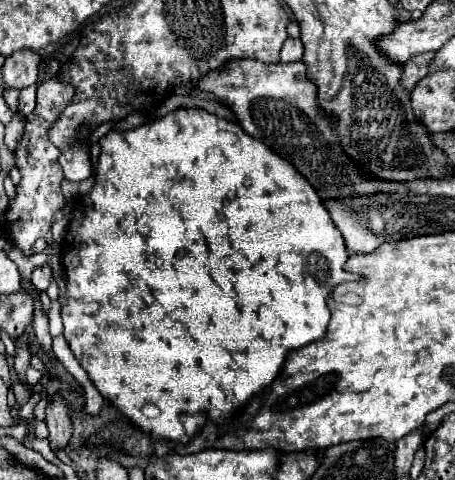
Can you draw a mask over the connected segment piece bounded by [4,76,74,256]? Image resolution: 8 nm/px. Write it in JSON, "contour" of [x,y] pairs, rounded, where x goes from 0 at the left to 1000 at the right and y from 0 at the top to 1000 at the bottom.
{"contour":[[[123,158],[97,167],[84,179],[84,204],[79,204],[79,225],[75,233],[57,246],[57,267],[53,267],[53,283],[40,296],[35,308],[35,346],[48,363],[44,383],[35,388],[35,413],[22,421],[18,438],[13,438],[13,475],[26,483],[26,500],[31,508],[57,529],[70,533],[70,508],[84,496],[105,496],[110,488],[110,471],[123,454],[123,442],[141,429],[141,408],[132,396],[132,379],[141,375],[136,367],[136,350],[127,342],[132,329],[132,313],[105,292],[105,267],[123,254],[127,238],[141,229],[141,221],[154,213],[154,204],[163,200],[163,183],[158,179],[141,179],[127,171]]]}

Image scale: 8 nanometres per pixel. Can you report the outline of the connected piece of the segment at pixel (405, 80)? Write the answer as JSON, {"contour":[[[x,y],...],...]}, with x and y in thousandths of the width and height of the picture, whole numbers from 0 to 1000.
{"contour":[[[941,108],[941,113],[923,113],[905,125],[897,125],[884,142],[884,163],[879,163],[879,175],[892,183],[897,196],[905,196],[901,188],[914,179],[919,167],[927,167],[936,154],[941,154],[941,129],[949,125],[954,108]]]}

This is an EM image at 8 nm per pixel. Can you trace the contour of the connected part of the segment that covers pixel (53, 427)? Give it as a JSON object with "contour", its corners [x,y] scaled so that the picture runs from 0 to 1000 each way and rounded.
{"contour":[[[123,821],[110,838],[110,846],[101,850],[101,888],[105,888],[105,917],[110,917],[110,933],[123,938],[145,938],[145,929],[154,925],[158,913],[158,879],[149,871],[149,850],[145,838],[136,833],[132,821]]]}

